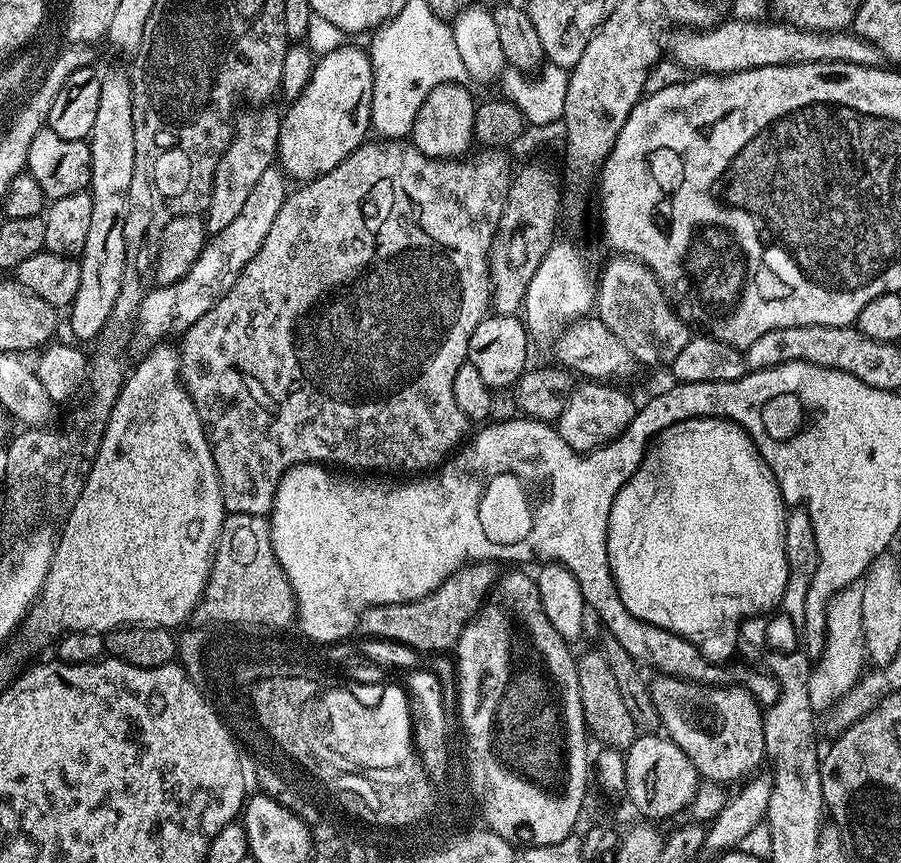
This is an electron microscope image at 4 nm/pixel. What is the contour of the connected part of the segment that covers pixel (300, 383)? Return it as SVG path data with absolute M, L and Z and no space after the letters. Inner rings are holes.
M385 139L383 142L376 143L380 144L371 144L371 142L361 144L359 148L352 151L342 162L338 162L338 166L334 166L334 170L301 183L297 187L300 188L297 192L296 189L289 191L287 198L282 202L282 210L278 210L278 218L274 218L274 222L270 225L270 234L266 234L266 242L262 242L258 254L254 254L254 258L250 258L250 262L242 270L238 282L234 282L234 286L230 286L228 293L219 302L214 306L210 306L210 310L206 310L206 314L202 314L202 318L198 318L198 322L194 322L182 333L181 340L184 341L178 344L180 378L188 390L188 397L192 399L194 406L198 410L198 418L204 424L204 432L208 435L208 444L212 447L214 466L220 475L220 489L222 490L222 502L224 503L225 513L254 514L255 516L267 517L272 511L272 503L282 478L291 468L297 468L299 464L339 466L344 470L357 468L360 471L357 473L360 474L384 474L380 472L427 473L429 470L443 465L444 461L457 451L458 445L465 439L464 431L470 428L470 421L466 418L466 414L462 414L462 410L458 410L458 402L454 402L454 374L458 372L458 366L462 366L468 359L468 343L470 342L470 334L474 334L474 326L478 326L478 322L483 320L490 312L488 251L491 248L491 240L495 236L499 218L502 217L506 194L508 193L510 183L508 160L504 157L505 153L500 150L489 151L487 154L484 154L488 156L480 156L477 160L468 160L469 158L432 160L426 154L418 151L407 139Z

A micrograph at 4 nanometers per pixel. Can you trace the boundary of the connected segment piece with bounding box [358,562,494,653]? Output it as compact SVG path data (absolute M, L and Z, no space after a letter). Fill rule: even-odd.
M472 562L456 569L447 576L429 596L409 600L407 604L377 604L368 606L359 613L358 628L368 638L393 640L407 644L423 653L443 653L451 649L460 636L460 629L472 619L472 592L487 593L494 583L493 565L488 562Z

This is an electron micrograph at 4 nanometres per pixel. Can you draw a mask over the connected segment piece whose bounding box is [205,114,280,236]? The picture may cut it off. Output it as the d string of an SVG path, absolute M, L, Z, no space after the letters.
M270 114L262 117L256 128L246 126L237 129L236 135L215 170L214 186L211 190L211 202L205 217L205 224L209 235L217 236L230 226L238 216L239 211L246 204L250 191L258 179L262 178L263 171L273 167L278 156L277 142L280 138L279 117Z

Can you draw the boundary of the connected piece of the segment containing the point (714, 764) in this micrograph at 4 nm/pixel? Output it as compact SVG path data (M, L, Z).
M663 674L655 678L650 687L659 723L664 723L663 731L668 739L690 758L703 779L705 776L716 784L728 784L731 780L740 782L761 767L760 759L766 756L764 712L747 688L696 684Z

